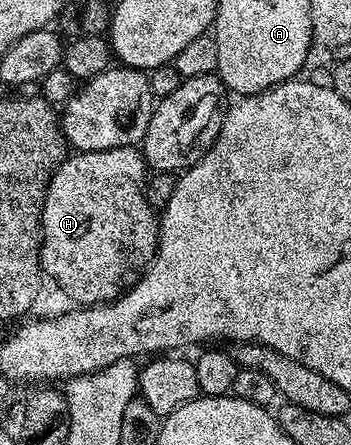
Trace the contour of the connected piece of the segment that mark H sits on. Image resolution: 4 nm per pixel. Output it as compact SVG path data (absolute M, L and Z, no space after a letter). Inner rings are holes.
M127 145L126 147L114 147L106 151L90 151L82 153L73 152L64 158L63 163L56 169L56 174L50 179L50 187L46 191L44 200L44 210L40 220L40 267L45 278L53 277L56 285L65 293L66 296L80 307L95 307L105 305L108 301L115 301L117 297L127 293L133 285L140 279L140 274L147 269L152 261L160 243L160 223L157 210L150 207L150 203L144 194L146 184L146 166L144 163L144 154L139 148Z

